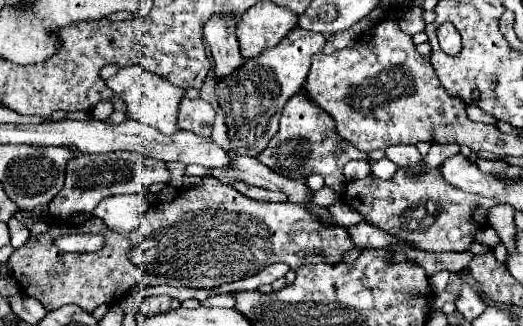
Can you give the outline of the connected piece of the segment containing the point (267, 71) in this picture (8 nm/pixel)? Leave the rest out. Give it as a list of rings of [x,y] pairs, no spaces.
[[[296,28],[288,34],[288,38],[284,38],[284,42],[280,42],[280,46],[272,46],[256,58],[246,58],[238,70],[216,82],[214,90],[218,104],[226,114],[228,140],[234,154],[256,158],[268,146],[270,138],[278,132],[284,104],[304,86],[310,70],[310,58],[320,52],[324,44],[326,40],[322,34],[308,34]]]

